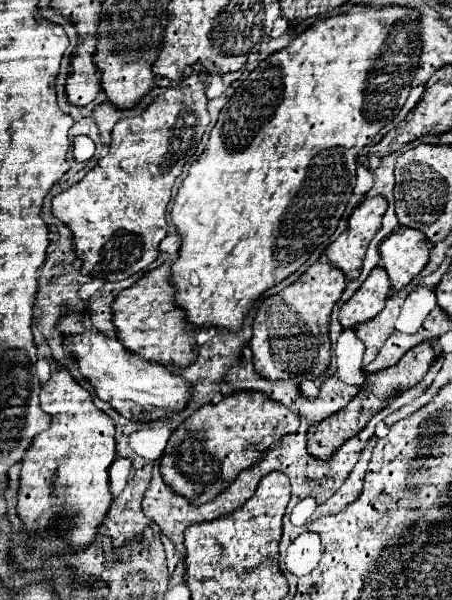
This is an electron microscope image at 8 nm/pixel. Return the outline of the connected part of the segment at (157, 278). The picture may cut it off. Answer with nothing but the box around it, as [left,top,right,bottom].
[112,261,198,367]

